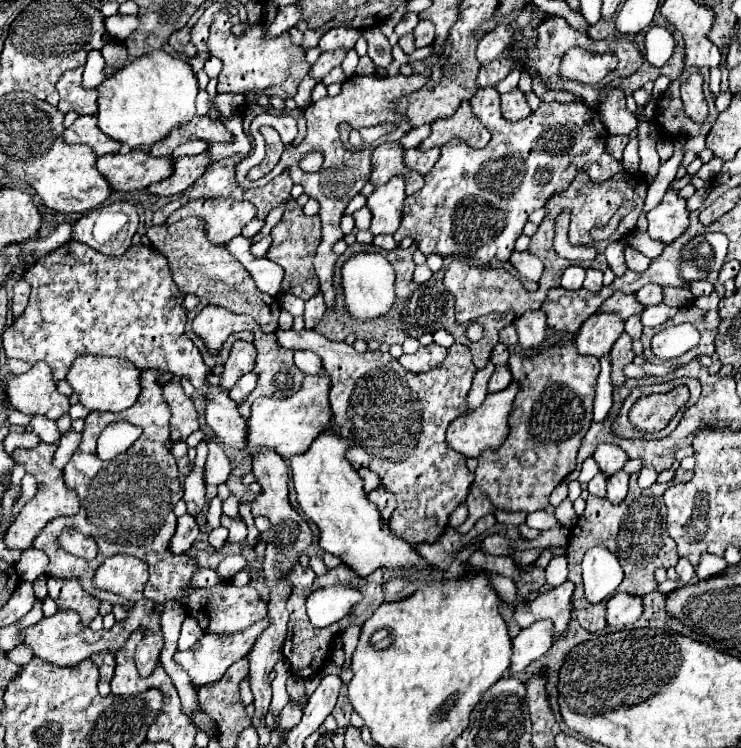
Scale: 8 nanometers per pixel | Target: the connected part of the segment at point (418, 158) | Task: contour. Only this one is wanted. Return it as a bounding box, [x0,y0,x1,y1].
[404,148,440,174]

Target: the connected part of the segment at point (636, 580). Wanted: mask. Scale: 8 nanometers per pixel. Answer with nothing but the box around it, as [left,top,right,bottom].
[568,474,678,634]

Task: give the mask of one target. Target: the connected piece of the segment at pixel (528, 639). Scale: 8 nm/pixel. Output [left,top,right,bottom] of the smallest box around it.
[512,620,552,672]

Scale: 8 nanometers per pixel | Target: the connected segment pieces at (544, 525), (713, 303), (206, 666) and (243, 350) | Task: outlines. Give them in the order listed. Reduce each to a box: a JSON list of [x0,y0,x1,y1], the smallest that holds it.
[[526,510,558,530],[696,290,720,310],[174,616,268,688],[220,340,256,390]]

